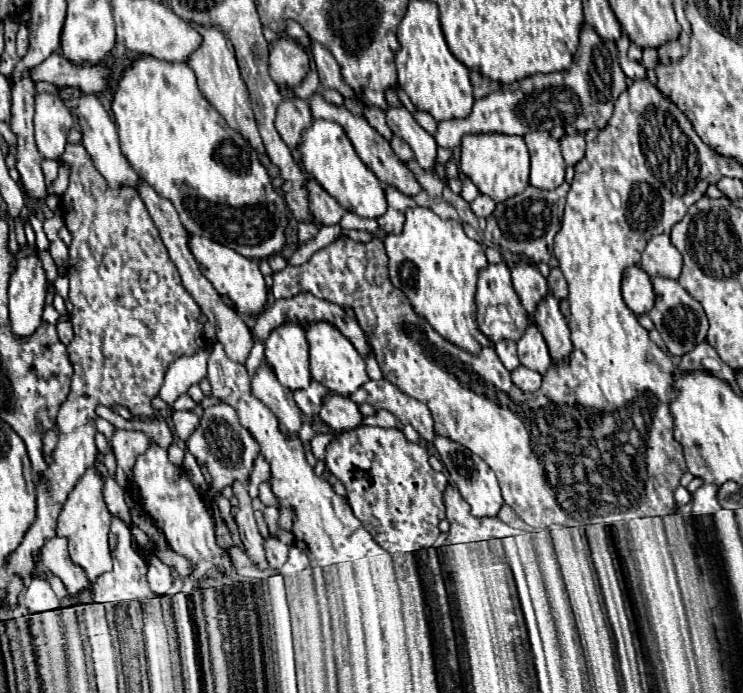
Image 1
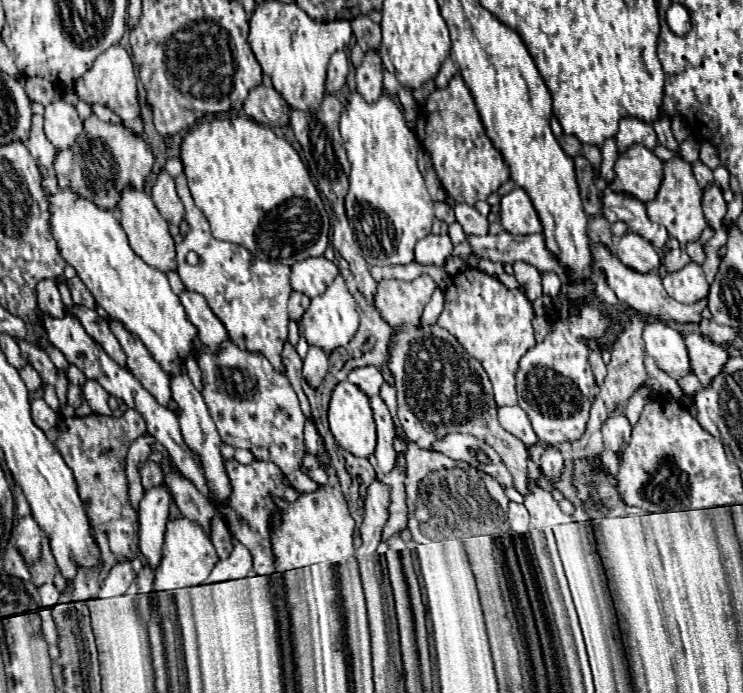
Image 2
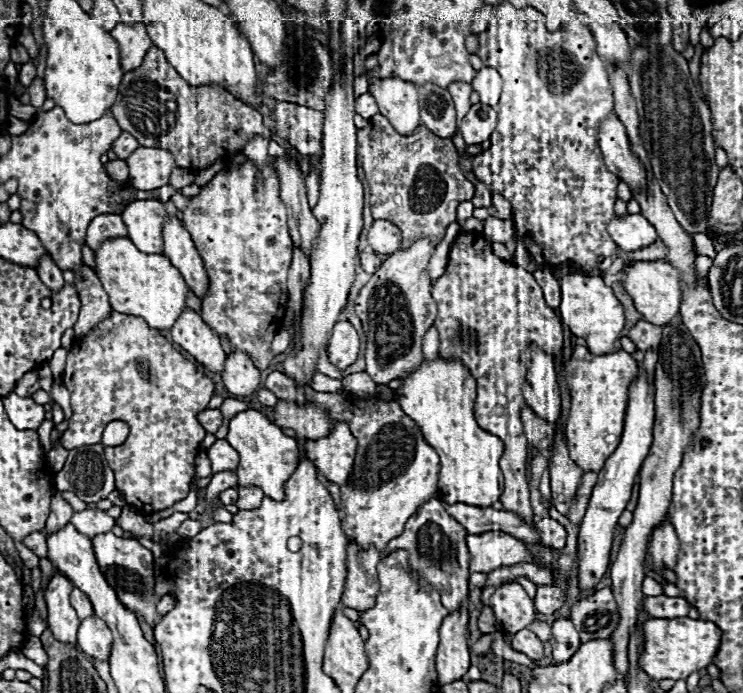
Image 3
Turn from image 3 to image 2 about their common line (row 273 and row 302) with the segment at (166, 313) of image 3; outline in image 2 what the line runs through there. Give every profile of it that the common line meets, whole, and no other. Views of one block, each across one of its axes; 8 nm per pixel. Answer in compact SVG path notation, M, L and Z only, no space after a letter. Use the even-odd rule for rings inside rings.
M42 172L42 188L48 196L52 236L66 264L78 272L78 278L92 292L96 304L102 306L110 318L124 322L130 332L138 334L168 374L178 374L180 358L192 352L196 328L188 322L178 296L170 290L166 274L134 254L114 212L92 204L72 188L60 188L58 178L46 172Z

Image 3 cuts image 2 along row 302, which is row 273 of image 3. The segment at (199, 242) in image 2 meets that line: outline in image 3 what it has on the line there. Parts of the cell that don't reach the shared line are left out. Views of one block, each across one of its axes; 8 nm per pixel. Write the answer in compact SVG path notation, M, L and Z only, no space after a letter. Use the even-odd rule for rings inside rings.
M246 162L232 172L216 174L182 212L182 222L192 234L192 240L204 260L210 278L208 292L202 298L202 318L218 336L226 336L230 340L234 352L248 354L248 358L258 370L266 370L274 360L270 346L276 332L280 330L278 324L282 322L286 312L286 274L292 258L292 240L286 224L286 206L280 200L280 180L272 164L258 168L252 162Z

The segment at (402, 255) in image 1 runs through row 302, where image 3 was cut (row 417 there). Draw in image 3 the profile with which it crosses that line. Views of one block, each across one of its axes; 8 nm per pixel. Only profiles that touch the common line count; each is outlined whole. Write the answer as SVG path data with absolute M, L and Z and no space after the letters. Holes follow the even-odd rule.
M436 358L432 362L422 362L418 370L402 378L402 386L396 390L396 400L400 402L402 410L414 422L418 422L426 442L440 456L440 500L448 504L464 502L480 508L488 508L500 500L504 484L498 462L504 452L504 444L500 438L492 436L476 424L476 380L460 360Z

